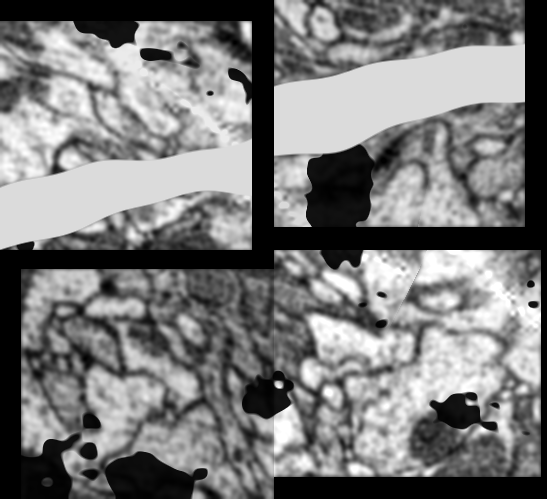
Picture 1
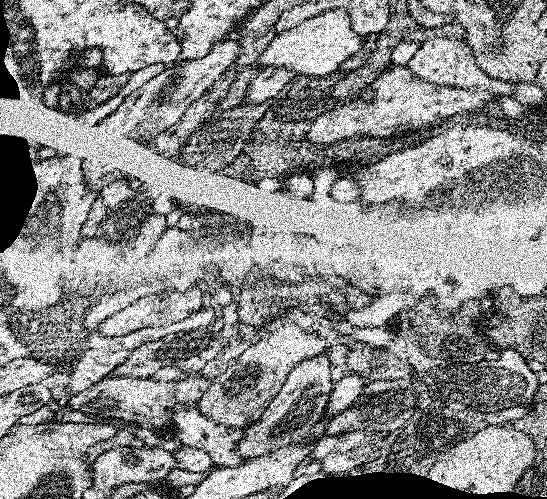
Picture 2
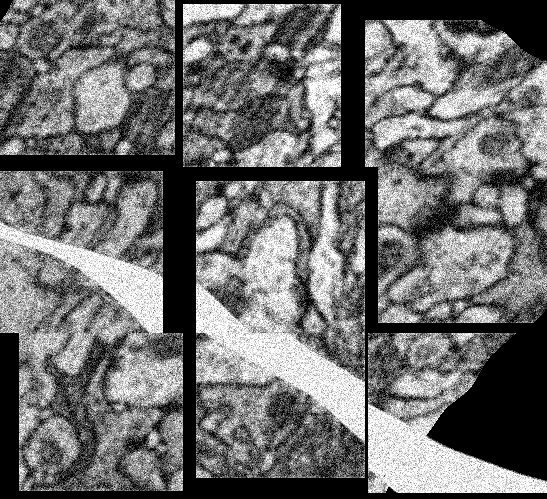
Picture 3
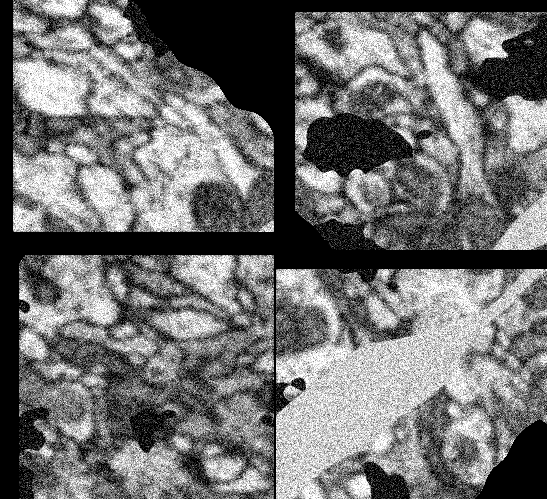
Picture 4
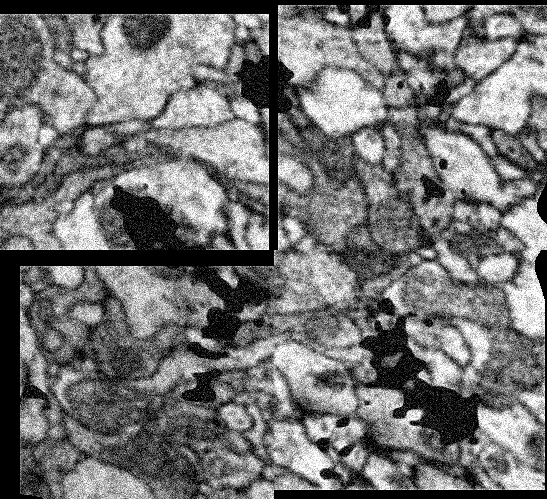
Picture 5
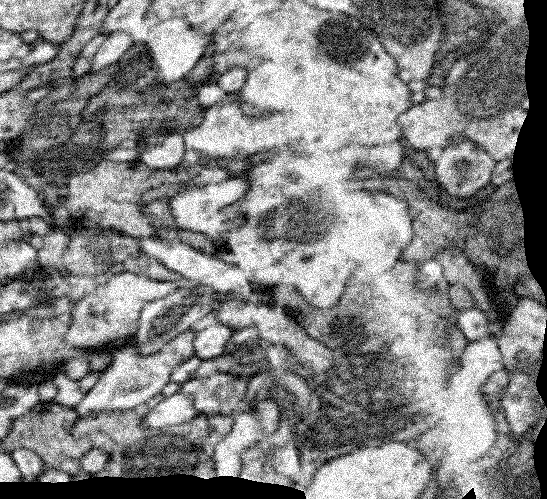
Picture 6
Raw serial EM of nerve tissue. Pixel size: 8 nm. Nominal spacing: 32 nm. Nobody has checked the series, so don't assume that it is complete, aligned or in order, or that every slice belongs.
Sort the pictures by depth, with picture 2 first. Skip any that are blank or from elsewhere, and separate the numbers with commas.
2, 5, 4, 6, 1, 3

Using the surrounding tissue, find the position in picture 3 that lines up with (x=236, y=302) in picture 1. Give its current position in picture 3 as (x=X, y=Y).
(x=210, y=99)

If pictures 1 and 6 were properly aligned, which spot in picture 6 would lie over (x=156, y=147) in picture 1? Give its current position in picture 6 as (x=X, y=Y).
(x=11, y=225)

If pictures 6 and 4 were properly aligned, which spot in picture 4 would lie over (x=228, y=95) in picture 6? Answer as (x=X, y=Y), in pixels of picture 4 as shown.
(x=68, y=161)

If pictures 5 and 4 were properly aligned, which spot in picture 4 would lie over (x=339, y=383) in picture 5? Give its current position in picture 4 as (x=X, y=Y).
(x=324, y=33)

